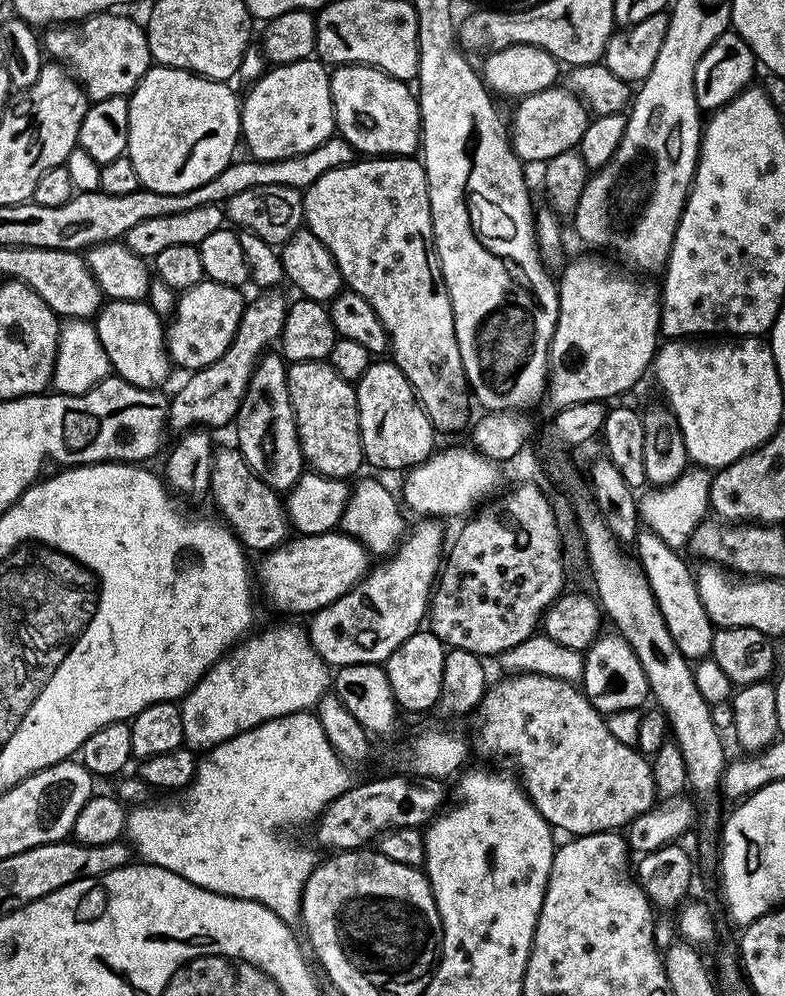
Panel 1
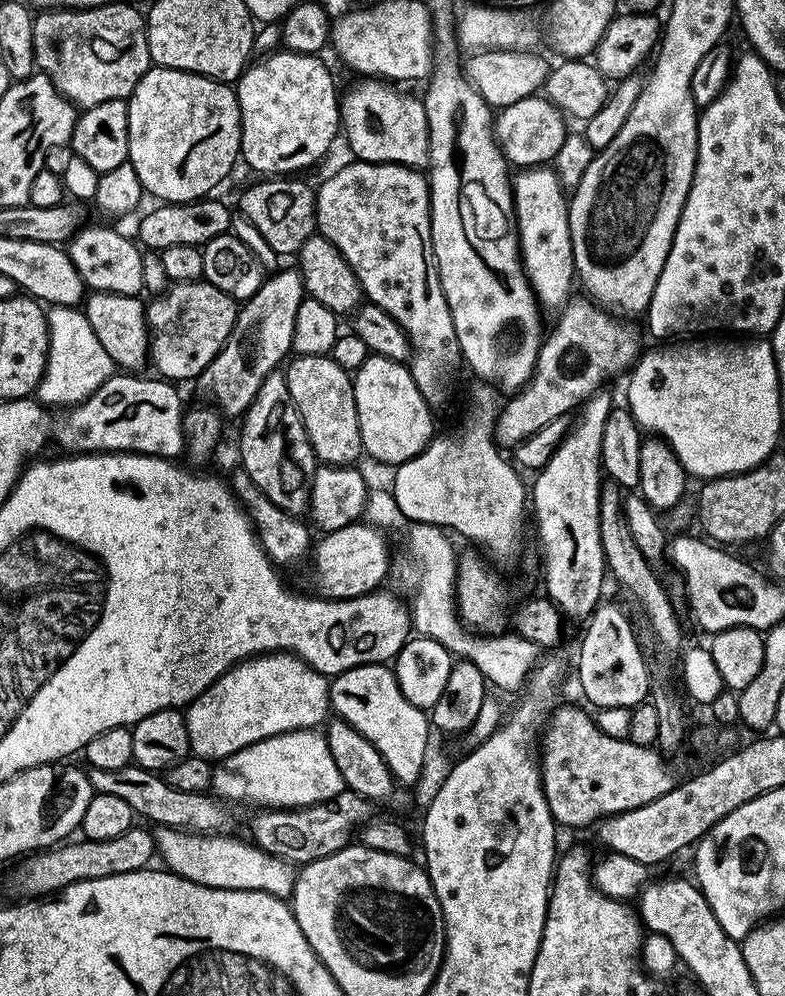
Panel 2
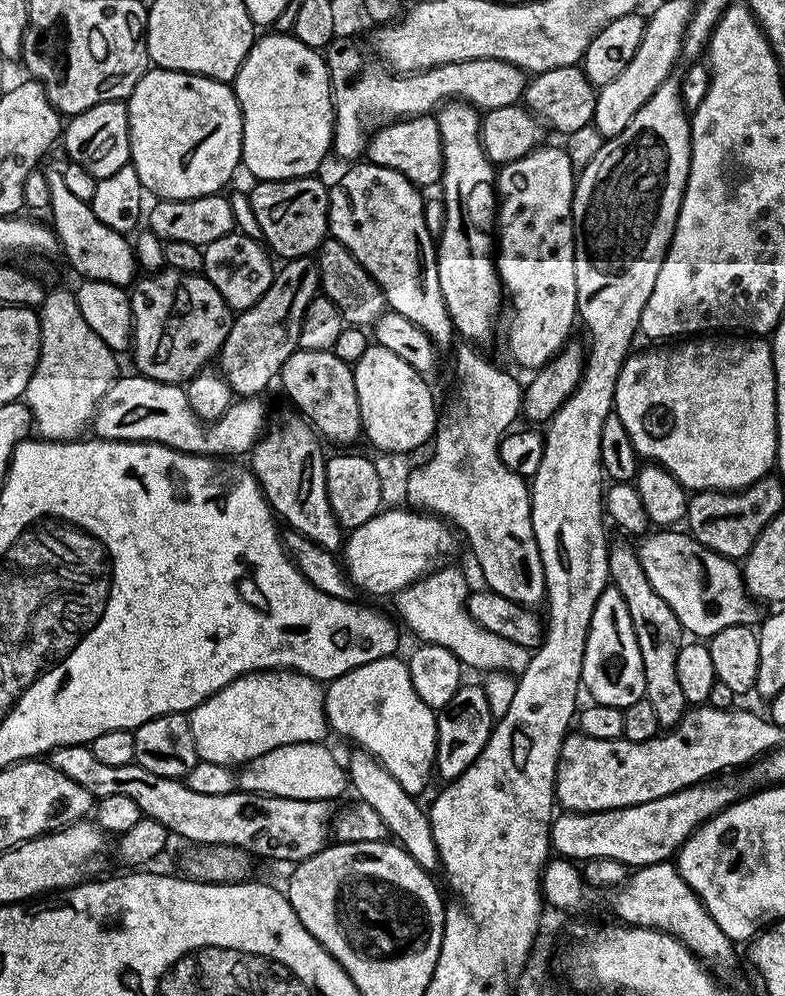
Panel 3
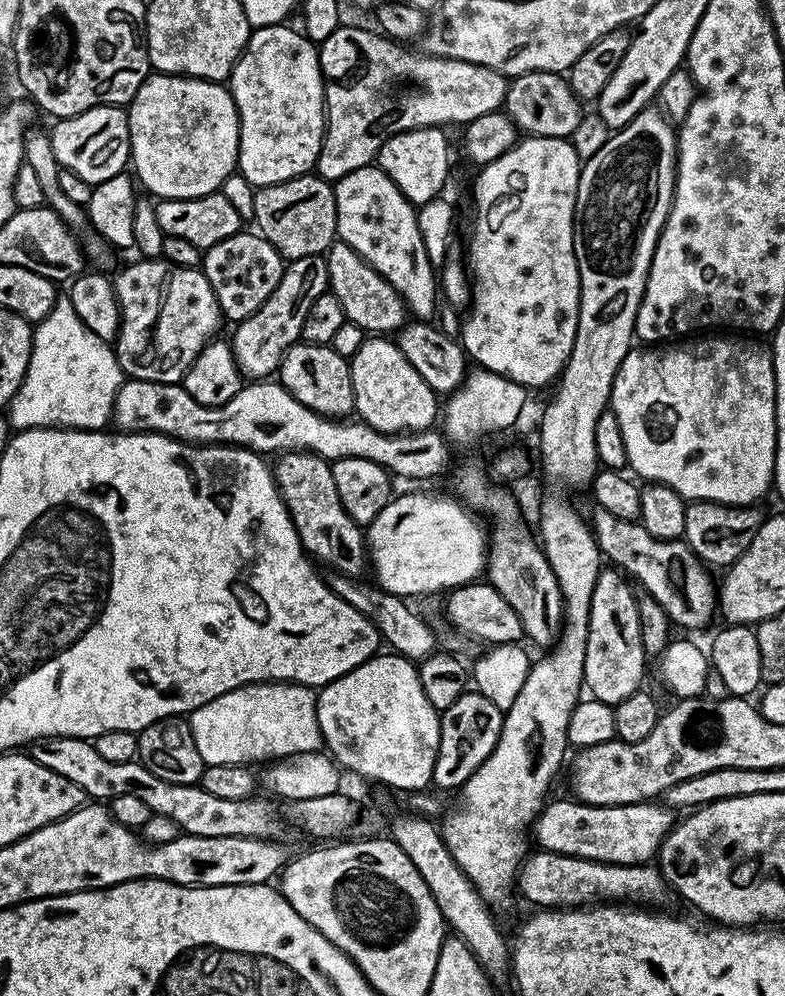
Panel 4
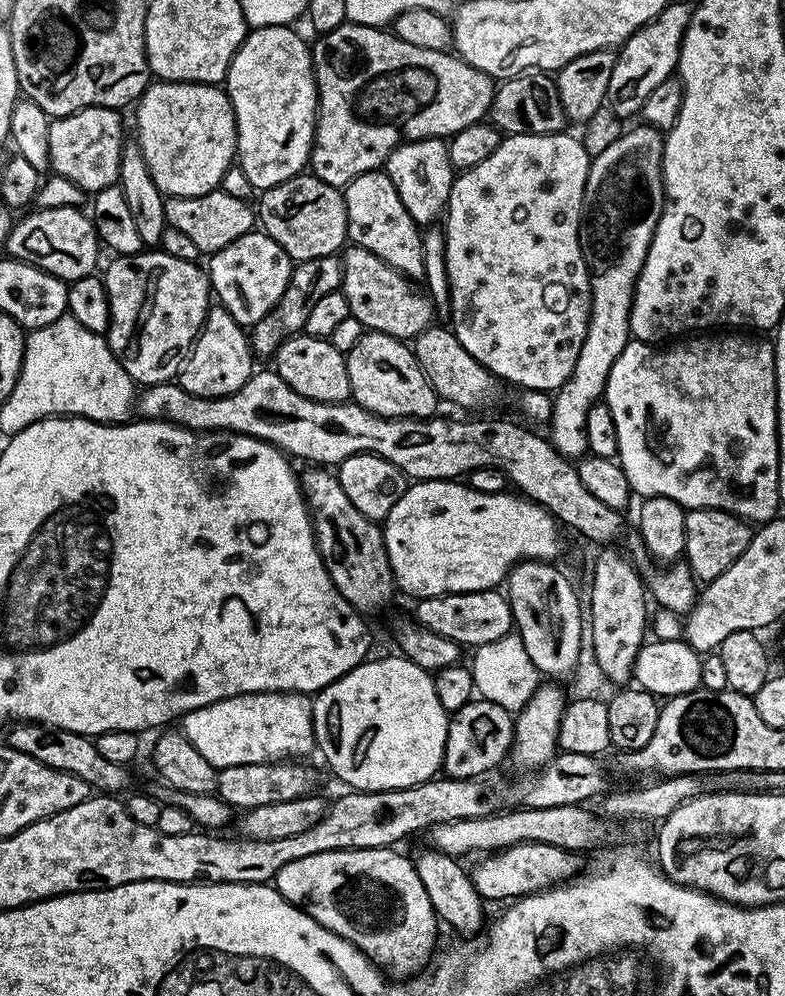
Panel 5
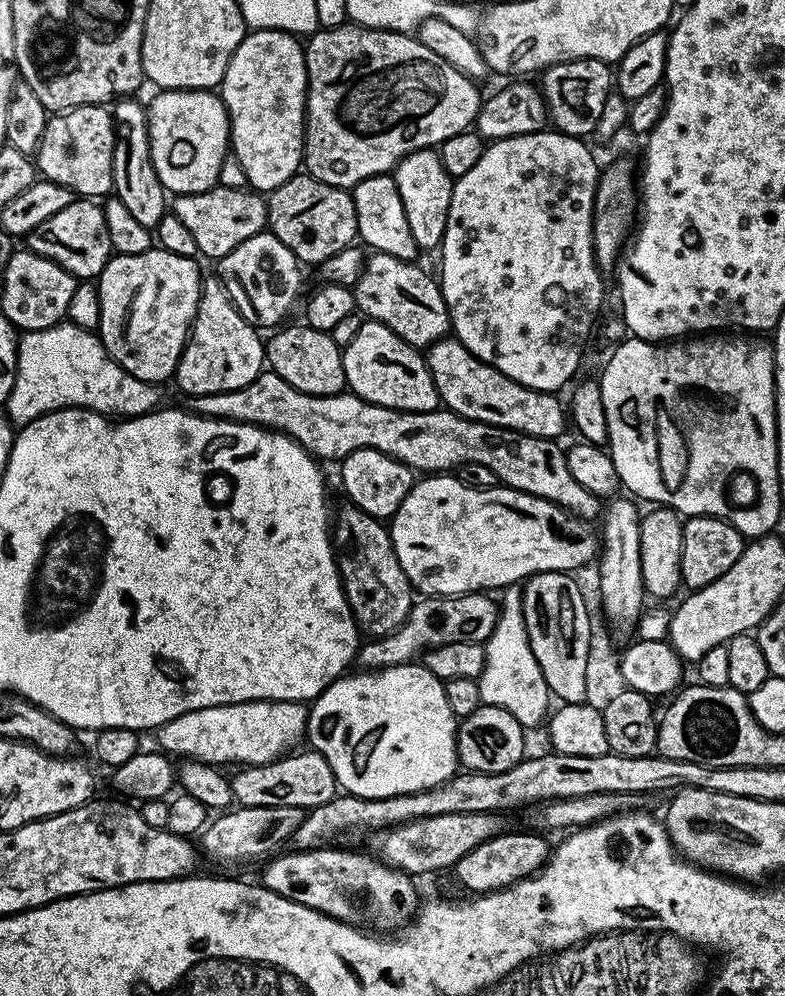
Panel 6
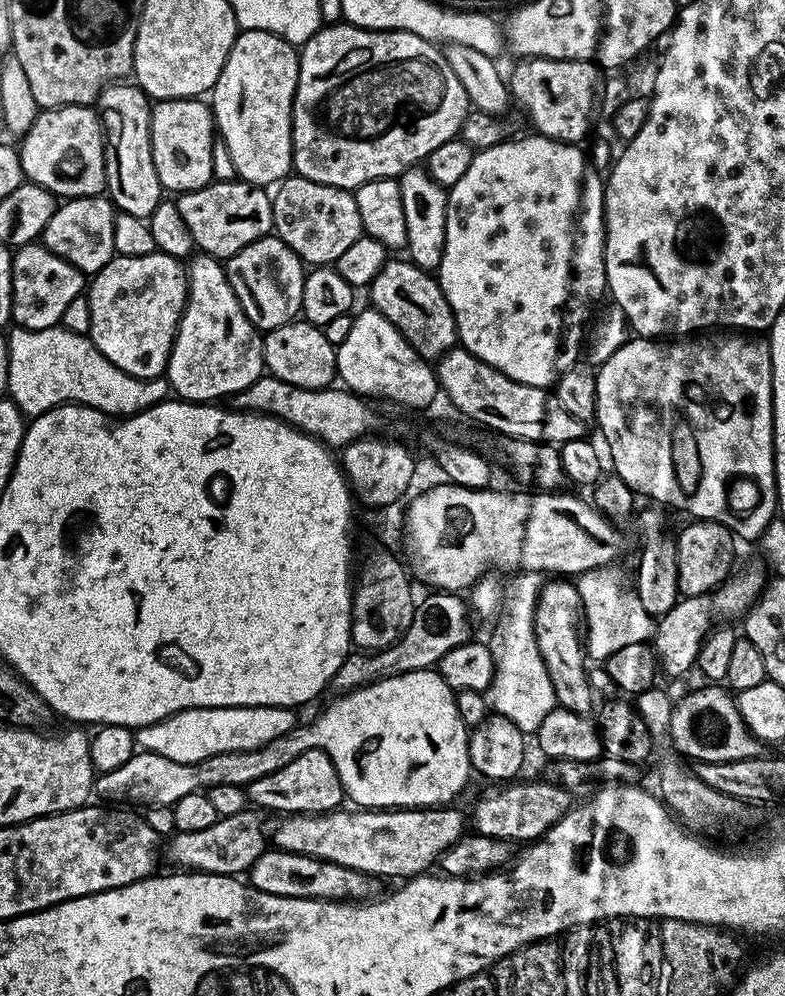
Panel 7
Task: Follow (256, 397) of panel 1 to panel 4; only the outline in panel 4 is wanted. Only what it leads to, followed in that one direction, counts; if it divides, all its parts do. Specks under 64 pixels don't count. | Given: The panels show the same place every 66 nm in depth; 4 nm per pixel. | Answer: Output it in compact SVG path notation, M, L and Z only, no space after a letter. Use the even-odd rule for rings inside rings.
M285 452L277 455L275 460L276 487L288 507L305 552L313 561L332 568L328 570L333 573L363 577L360 575L366 572L370 564L366 555L366 532L354 522L354 518L350 518L350 514L346 514L342 498L338 498L338 486L334 486L331 463L314 452Z

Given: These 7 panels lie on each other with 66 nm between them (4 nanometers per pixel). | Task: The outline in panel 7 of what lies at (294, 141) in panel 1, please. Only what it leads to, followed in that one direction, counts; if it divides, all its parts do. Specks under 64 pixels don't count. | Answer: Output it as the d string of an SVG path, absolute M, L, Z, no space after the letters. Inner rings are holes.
M244 30L237 35L222 66L222 74L218 74L218 82L210 93L212 118L216 121L219 139L223 140L226 150L230 150L237 177L247 184L276 186L293 171L292 103L298 86L299 69L300 57L297 49L287 40L262 30Z

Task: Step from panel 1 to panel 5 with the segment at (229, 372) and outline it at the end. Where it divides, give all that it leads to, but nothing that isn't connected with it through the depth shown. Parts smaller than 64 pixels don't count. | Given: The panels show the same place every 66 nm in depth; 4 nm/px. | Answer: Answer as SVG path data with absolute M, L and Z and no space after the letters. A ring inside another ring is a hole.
M339 255L299 261L293 267L290 286L286 286L286 294L282 294L282 298L278 298L278 306L274 306L274 310L270 310L270 314L266 314L266 318L262 318L262 322L252 325L250 339L253 353L257 357L275 357L281 342L303 333L304 323L310 314L310 309L314 307L314 302L318 302L318 298L322 298L322 294L337 291L341 282L342 266Z

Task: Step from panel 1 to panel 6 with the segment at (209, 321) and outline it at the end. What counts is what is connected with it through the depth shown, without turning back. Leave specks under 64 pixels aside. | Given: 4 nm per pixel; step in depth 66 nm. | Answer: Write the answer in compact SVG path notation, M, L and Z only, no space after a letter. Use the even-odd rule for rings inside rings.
M159 246L148 248L142 254L119 254L113 255L108 261L108 265L100 271L98 277L98 287L100 290L100 305L102 306L102 314L100 315L100 326L98 335L100 343L106 346L106 350L119 364L123 366L130 374L134 374L134 378L142 378L143 380L151 380L153 382L171 381L176 374L176 367L180 361L180 355L184 353L184 343L188 341L188 333L192 331L192 323L196 317L198 310L198 302L200 301L200 286L202 283L202 275L200 276L200 268L196 265L197 261L191 256L183 256L182 254L170 254Z

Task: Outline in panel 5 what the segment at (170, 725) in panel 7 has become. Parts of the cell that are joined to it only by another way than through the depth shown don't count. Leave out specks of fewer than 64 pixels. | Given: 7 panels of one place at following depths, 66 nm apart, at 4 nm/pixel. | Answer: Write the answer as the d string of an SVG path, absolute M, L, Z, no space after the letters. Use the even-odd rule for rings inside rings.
M255 692L254 694L242 694L234 698L219 700L210 706L199 708L193 712L187 712L182 718L182 731L185 738L190 742L190 746L194 746L194 750L198 750L198 754L202 754L202 758L206 758L206 762L213 764L218 770L229 768L230 766L242 766L243 764L278 764L287 761L289 758L304 758L300 756L304 756L308 751L313 751L316 748L312 702L313 697L302 692Z

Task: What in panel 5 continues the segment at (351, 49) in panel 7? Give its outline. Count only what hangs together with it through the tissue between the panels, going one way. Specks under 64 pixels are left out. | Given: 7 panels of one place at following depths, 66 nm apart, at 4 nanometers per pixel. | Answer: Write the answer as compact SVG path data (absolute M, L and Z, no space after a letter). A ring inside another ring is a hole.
M346 22L334 30L323 33L319 37L317 44L311 45L312 49L312 73L316 75L316 107L318 115L316 117L316 133L312 139L312 154L310 157L311 175L317 176L322 182L330 186L343 189L354 178L358 178L364 172L375 172L383 169L384 162L388 155L399 146L409 140L430 140L433 138L450 138L458 130L462 130L471 124L481 123L489 115L492 106L492 93L494 91L494 81L482 70L467 64L459 56L451 51L426 50L422 46L414 46L411 42L406 42L398 38L396 33L385 30L383 27L372 27L370 25L360 25Z

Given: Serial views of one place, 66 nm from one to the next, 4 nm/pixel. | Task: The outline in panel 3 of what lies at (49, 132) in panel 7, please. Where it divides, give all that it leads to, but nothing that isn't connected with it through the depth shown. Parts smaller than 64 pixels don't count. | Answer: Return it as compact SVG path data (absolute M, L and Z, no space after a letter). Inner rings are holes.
M111 100L98 106L90 106L90 110L80 112L71 117L62 128L62 145L67 159L71 163L82 166L97 180L110 178L122 166L130 163L130 130L128 129L128 106L125 101Z

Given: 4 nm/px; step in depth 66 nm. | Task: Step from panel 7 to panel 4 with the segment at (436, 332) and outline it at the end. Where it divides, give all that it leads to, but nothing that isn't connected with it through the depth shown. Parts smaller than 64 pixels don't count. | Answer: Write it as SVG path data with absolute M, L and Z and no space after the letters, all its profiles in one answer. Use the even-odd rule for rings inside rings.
M339 238L332 241L327 250L328 291L342 302L345 321L357 324L366 334L395 334L406 323L406 305L404 299L396 293L394 286L378 274L346 242Z

